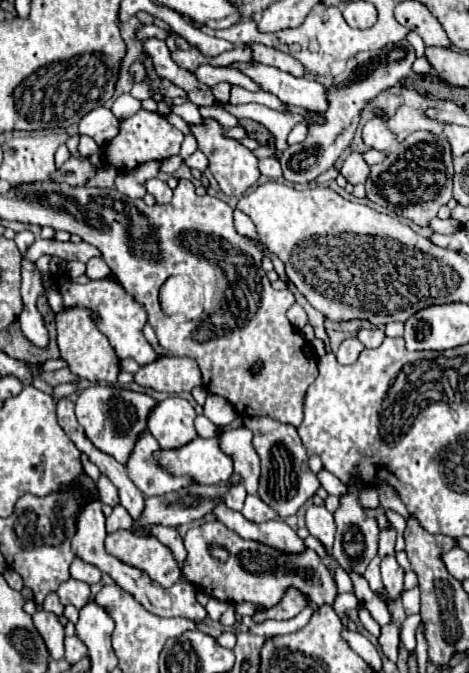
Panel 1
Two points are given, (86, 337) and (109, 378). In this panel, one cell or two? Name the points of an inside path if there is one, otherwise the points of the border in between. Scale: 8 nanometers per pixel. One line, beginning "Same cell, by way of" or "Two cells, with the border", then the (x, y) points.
Same cell, by way of (112, 371)

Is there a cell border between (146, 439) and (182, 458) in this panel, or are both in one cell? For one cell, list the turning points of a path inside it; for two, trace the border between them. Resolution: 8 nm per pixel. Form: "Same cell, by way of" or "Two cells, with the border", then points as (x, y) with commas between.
Two cells, with the border (163, 449), (161, 452), (155, 453), (154, 456), (164, 468), (167, 468), (167, 471), (171, 472), (171, 475), (191, 476)

